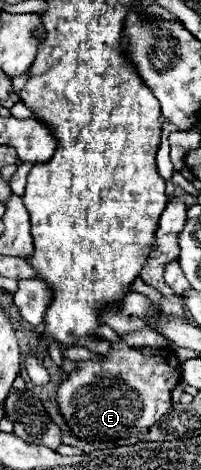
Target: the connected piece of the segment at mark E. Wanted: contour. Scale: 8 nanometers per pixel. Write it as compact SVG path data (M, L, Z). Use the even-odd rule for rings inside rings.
M116 341L104 361L80 361L80 367L58 387L58 405L76 437L86 441L126 439L128 435L136 435L162 419L162 415L172 407L170 391L178 385L180 377L180 363L168 347L128 347L124 341Z

